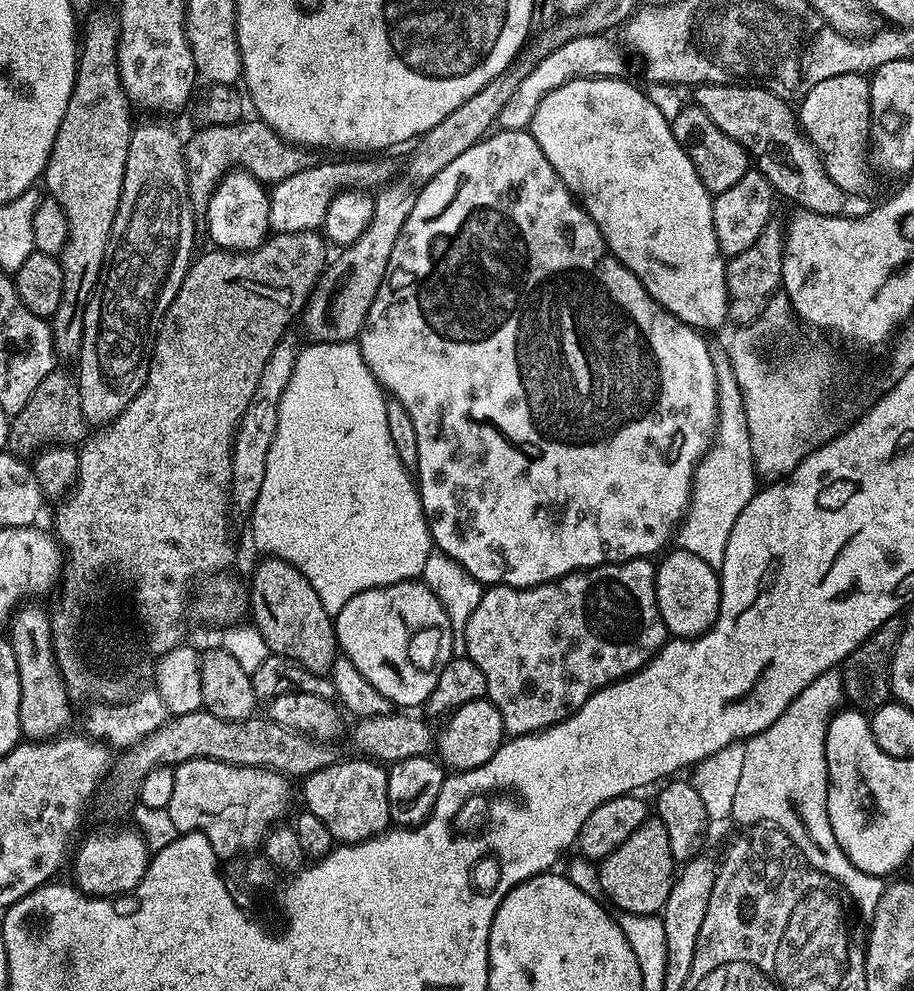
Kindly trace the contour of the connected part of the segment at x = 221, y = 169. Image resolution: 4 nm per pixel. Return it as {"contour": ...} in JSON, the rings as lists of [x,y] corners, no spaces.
{"contour":[[[247,120],[234,124],[208,124],[201,132],[187,137],[184,161],[188,167],[188,193],[193,209],[207,209],[213,192],[229,170],[243,170],[261,184],[271,186],[321,163],[322,156],[316,153],[319,151],[315,147],[292,144],[279,136],[266,120]]]}

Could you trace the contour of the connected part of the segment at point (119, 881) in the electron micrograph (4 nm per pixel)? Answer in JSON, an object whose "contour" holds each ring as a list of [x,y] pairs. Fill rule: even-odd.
{"contour":[[[135,827],[130,828],[100,828],[93,836],[79,841],[74,852],[76,865],[72,868],[71,879],[75,887],[88,896],[106,896],[119,898],[138,886],[148,869],[150,849],[143,834]]]}

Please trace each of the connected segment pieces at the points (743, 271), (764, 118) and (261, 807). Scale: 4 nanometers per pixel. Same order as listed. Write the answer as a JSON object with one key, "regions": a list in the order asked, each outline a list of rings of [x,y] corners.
{"regions":[[[[770,222],[754,238],[754,246],[742,250],[742,254],[731,257],[726,264],[726,286],[728,287],[728,320],[736,326],[753,324],[766,310],[772,297],[781,291],[782,258],[784,257],[785,229]]],[[[702,84],[695,92],[695,107],[701,108],[706,118],[710,118],[710,122],[714,122],[718,130],[722,130],[722,134],[730,134],[730,138],[734,138],[738,146],[746,149],[755,171],[762,173],[779,195],[781,192],[786,199],[800,203],[809,212],[838,216],[845,211],[846,193],[834,182],[834,178],[830,178],[830,174],[826,174],[818,150],[800,131],[797,117],[793,109],[792,112],[788,109],[789,101],[785,97],[775,96],[761,88],[749,88],[747,84]]],[[[188,760],[184,764],[175,765],[174,794],[170,797],[167,810],[171,821],[174,822],[174,826],[180,834],[185,832],[201,832],[210,842],[212,849],[216,851],[217,857],[236,856],[239,852],[248,854],[261,847],[264,835],[268,833],[269,828],[285,819],[284,811],[288,808],[288,784],[290,784],[289,777],[285,776],[282,772],[273,772],[271,768],[243,768],[237,764],[227,764],[226,762],[218,762],[217,760]]]]}

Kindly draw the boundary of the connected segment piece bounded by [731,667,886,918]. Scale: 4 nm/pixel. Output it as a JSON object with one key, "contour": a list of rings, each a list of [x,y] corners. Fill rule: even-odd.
{"contour":[[[834,667],[824,671],[818,678],[810,682],[809,686],[806,686],[796,699],[792,700],[790,706],[766,730],[743,741],[745,760],[742,761],[741,779],[738,781],[737,793],[734,794],[734,810],[731,819],[740,823],[740,826],[770,825],[782,830],[790,838],[795,848],[803,854],[803,858],[808,864],[838,881],[847,897],[856,902],[864,918],[871,918],[884,893],[885,879],[858,870],[846,858],[845,852],[838,845],[837,838],[834,837],[828,810],[829,772],[826,766],[825,736],[828,733],[830,720],[843,703],[843,691],[844,684],[841,681],[840,668]]]}

